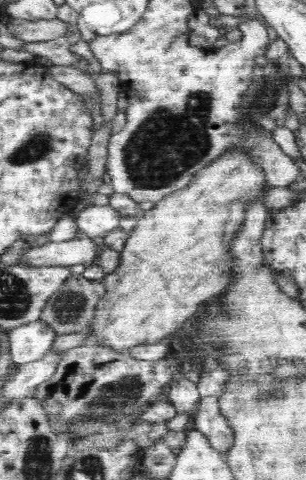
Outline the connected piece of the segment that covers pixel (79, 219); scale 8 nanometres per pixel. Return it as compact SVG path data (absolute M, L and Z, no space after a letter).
M89 205L75 218L82 237L103 237L107 232L119 227L121 214L110 205Z

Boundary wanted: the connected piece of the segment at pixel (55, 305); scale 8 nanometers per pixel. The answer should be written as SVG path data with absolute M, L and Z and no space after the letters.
M72 274L47 300L39 321L48 324L58 335L85 332L92 324L96 305L104 291L103 281Z

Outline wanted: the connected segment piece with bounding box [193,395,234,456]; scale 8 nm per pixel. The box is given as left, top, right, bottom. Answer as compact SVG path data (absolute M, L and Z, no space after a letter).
M216 395L201 398L200 406L193 412L195 429L206 435L208 442L224 456L225 452L232 448L234 434L227 423L227 418L220 412Z

